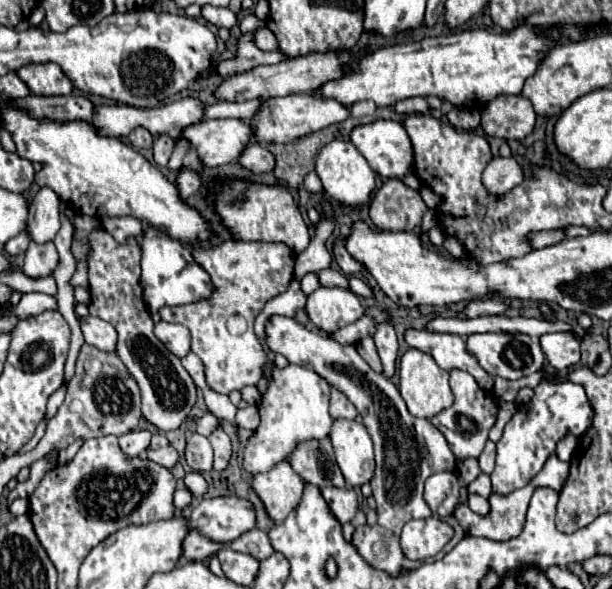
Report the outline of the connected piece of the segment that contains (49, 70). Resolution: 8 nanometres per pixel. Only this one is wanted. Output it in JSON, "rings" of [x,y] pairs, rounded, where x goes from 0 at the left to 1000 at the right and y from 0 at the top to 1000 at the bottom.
{"rings":[[[49,107],[26,121],[56,161],[114,161],[118,141],[92,107]]]}

